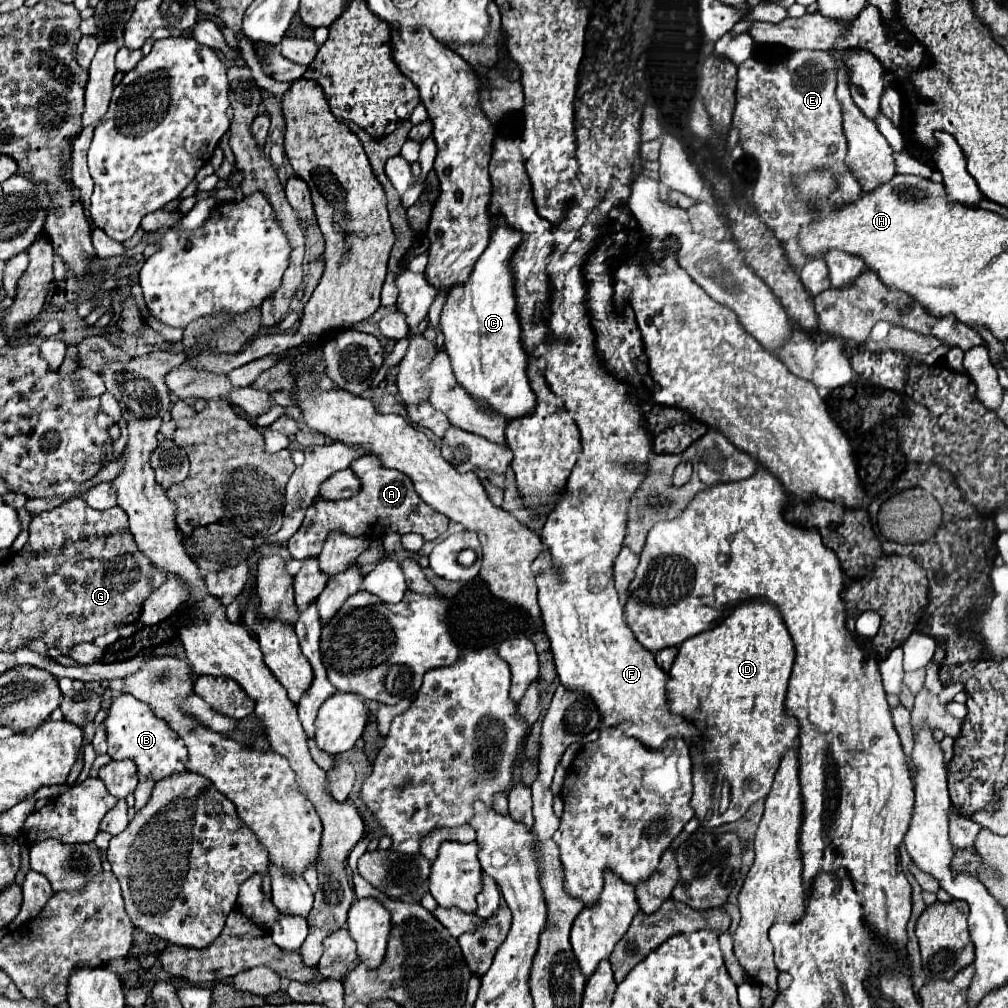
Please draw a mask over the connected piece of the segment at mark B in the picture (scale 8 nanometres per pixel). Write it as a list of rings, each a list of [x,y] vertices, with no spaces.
[[[119,695],[107,713],[107,745],[113,759],[131,759],[137,765],[139,781],[153,779],[159,783],[165,777],[187,771],[187,747],[183,739],[169,727],[167,721],[155,717],[151,707],[133,695]]]

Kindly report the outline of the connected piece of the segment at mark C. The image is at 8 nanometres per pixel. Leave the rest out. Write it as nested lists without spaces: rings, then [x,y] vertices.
[[[497,215],[487,249],[473,265],[467,281],[449,289],[439,317],[439,329],[445,345],[443,351],[451,359],[457,385],[463,387],[479,405],[503,415],[507,421],[531,415],[537,405],[527,377],[529,357],[521,345],[515,277],[511,269],[511,257],[519,243],[521,231],[515,231],[505,217]]]

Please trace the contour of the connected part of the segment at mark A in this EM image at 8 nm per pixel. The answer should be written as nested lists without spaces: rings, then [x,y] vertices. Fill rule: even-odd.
[[[363,455],[351,463],[351,469],[357,473],[361,481],[361,491],[353,499],[347,501],[315,501],[313,507],[307,511],[303,525],[299,531],[289,539],[289,553],[295,559],[307,559],[321,553],[325,535],[329,531],[341,529],[355,535],[371,535],[371,527],[381,527],[383,531],[397,531],[397,533],[419,533],[425,541],[437,539],[441,533],[447,531],[449,519],[419,499],[413,491],[413,483],[407,475],[383,467],[377,455]]]

